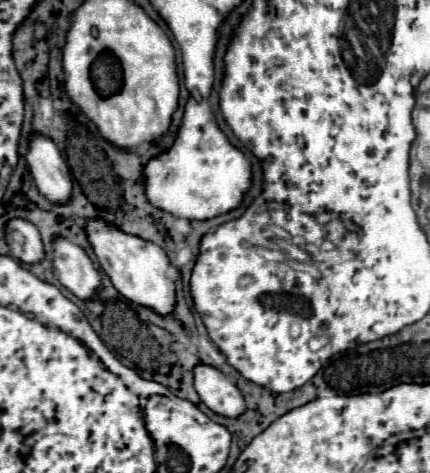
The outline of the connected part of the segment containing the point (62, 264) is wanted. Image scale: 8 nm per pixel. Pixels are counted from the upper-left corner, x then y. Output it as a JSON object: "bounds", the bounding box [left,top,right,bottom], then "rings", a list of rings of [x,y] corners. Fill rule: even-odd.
{"bounds":[54,237,102,299],"rings":[[[56,237],[54,241],[54,269],[60,285],[72,291],[78,299],[96,299],[102,287],[102,277],[92,265],[82,247]]]}

